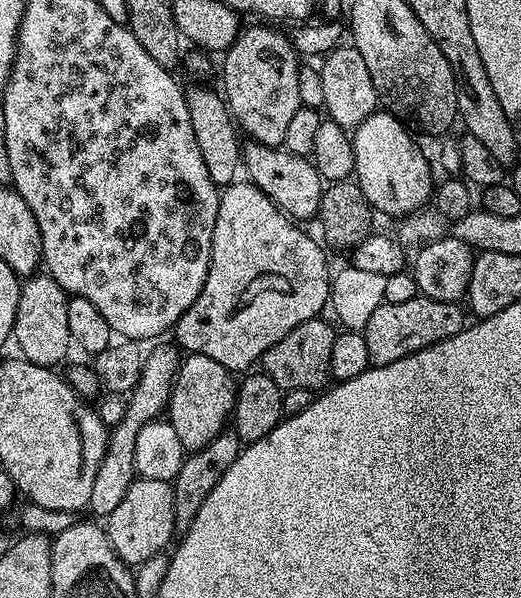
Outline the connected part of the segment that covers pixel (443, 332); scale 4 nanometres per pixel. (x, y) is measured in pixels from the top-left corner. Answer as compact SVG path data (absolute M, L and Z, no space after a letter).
M418 294L409 302L382 303L369 318L362 330L365 346L369 346L369 358L372 365L397 362L409 354L430 348L450 336L456 336L465 327L463 312L458 303L450 300L430 300L428 296Z

